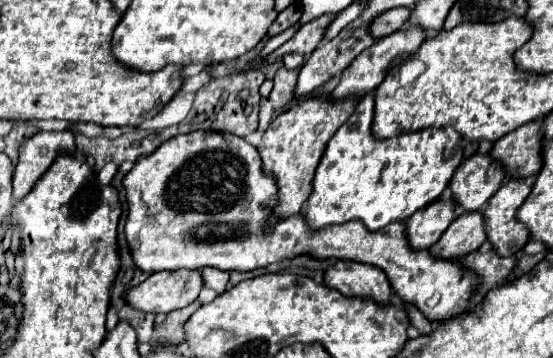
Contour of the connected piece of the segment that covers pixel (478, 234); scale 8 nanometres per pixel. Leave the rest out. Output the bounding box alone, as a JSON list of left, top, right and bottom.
[430,210,486,260]

